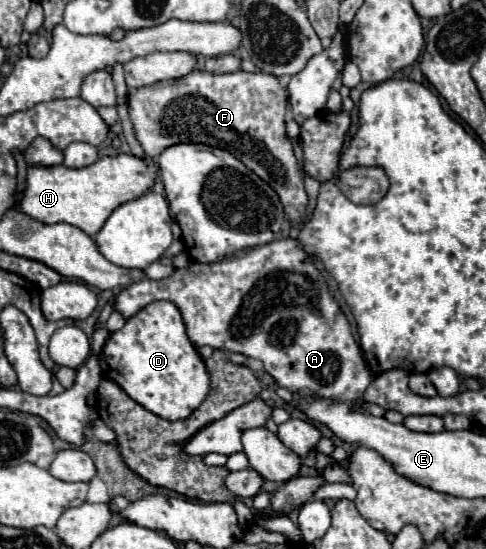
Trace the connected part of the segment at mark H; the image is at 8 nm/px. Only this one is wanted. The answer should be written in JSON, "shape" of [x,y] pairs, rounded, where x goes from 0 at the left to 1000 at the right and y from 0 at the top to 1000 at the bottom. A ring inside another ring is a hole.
{"shape":[[[272,281],[214,284],[189,302],[165,310],[140,306],[132,299],[58,302],[53,339],[45,346],[37,375],[53,393],[86,408],[136,404],[152,415],[165,415],[181,430],[198,430],[198,423],[214,412],[218,397],[247,372],[300,353],[317,339],[317,328],[321,328],[321,306],[300,288],[288,291]]]}

